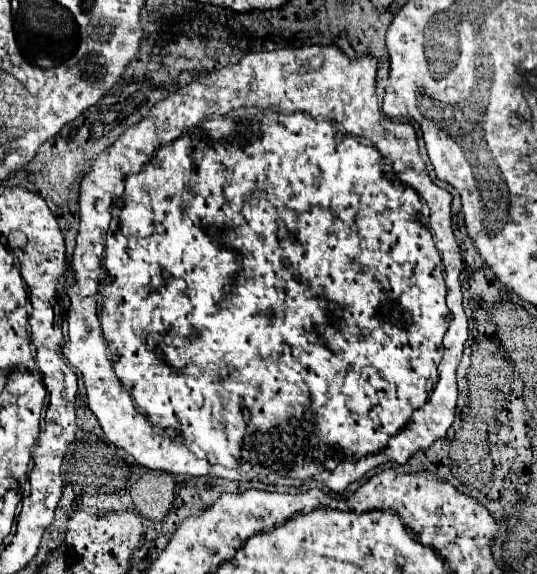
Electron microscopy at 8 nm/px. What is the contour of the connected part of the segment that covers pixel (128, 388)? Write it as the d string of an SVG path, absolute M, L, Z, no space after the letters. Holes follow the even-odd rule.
M313 44L313 46L301 46L301 48L283 48L283 50L271 50L271 52L249 52L249 54L245 54L245 56L243 56L243 58L241 58L241 60L239 60L239 62L237 62L237 64L233 64L233 66L227 66L227 68L223 68L223 70L217 70L217 72L213 72L213 74L209 74L209 76L207 76L207 106L203 106L203 98L199 98L199 94L195 94L195 90L191 90L191 94L187 94L187 86L183 86L183 88L177 88L177 90L175 90L175 92L171 92L171 94L169 94L169 96L167 96L167 98L165 98L165 100L161 100L161 102L157 102L157 104L155 104L155 106L153 106L153 108L151 108L151 110L149 110L149 114L147 114L147 116L145 116L145 118L143 118L143 120L141 120L141 122L137 122L137 124L135 124L135 126L131 126L131 128L127 128L127 130L125 130L125 132L123 132L123 136L119 136L119 138L117 138L117 140L115 140L115 142L113 142L113 144L111 144L111 146L109 146L109 152L107 152L107 150L105 150L105 152L101 152L101 154L99 154L99 156L97 156L97 160L95 160L95 162L93 162L93 168L91 168L91 172L89 172L89 174L87 174L87 176L85 176L85 178L83 178L83 182L81 182L81 190L79 190L79 234L77 234L77 244L75 244L75 252L73 252L73 260L71 260L71 270L73 270L73 278L75 278L75 282L73 282L73 286L67 286L67 288L65 288L65 290L67 290L67 296L69 296L69 302L71 302L71 306L69 306L69 314L67 314L67 322L69 322L69 342L67 342L67 344L63 344L63 348L61 348L61 350L63 350L63 356L65 356L65 358L67 358L67 360L69 360L69 362L71 362L71 366L73 366L73 368L77 368L77 370L79 370L79 372L81 372L81 376L83 376L83 382L85 382L85 390L87 390L87 406L89 406L89 410L91 410L91 412L93 412L93 414L95 414L95 418L97 418L97 420L99 420L99 426L101 426L101 428L103 428L103 432L105 432L105 436L107 436L107 438L109 438L109 440L111 440L111 442L113 442L113 444L115 444L115 446L117 446L117 448L123 448L123 450L125 450L125 452L129 452L129 454L131 454L131 456L133 456L133 458L135 458L135 462L137 462L137 464L141 464L141 466L145 466L145 468L149 468L149 470L165 470L165 472L169 472L169 474L187 474L187 476L207 476L207 474L209 474L209 476L219 476L219 472L217 472L217 470L219 470L219 468L217 468L217 466L211 466L211 464L221 464L221 466L223 466L223 470L239 470L239 472L241 472L241 474L243 474L243 482L251 482L251 480L257 480L257 482L263 482L263 484L269 484L269 486L297 486L297 484L299 484L299 480L305 480L305 478L313 478L313 476L315 476L315 474L319 474L319 472L325 472L325 470L331 470L331 472L325 472L325 474L321 474L321 476L319 476L319 482L323 482L323 484L325 484L325 486L327 486L327 488L331 488L331 490L333 490L333 492L339 492L339 494L341 494L341 492L345 492L345 486L347 486L347 484L351 484L351 482L355 482L355 480L361 480L361 476L365 476L365 472L369 472L369 470L371 470L371 468L375 468L375 466L379 466L379 464L383 464L383 462L397 462L397 464L405 464L405 462L407 462L407 460L409 460L409 458L411 458L411 456L413 456L413 454L415 454L415 452L419 452L419 450L425 450L425 448L429 448L429 446L431 446L431 444L433 444L433 442L435 442L435 440L439 440L439 438L445 438L445 432L447 432L447 430L449 430L449 426L451 426L451 424L453 424L453 418L455 418L455 402L457 402L457 380L455 380L455 368L457 368L457 364L459 364L459 362L461 362L461 356L463 356L463 346L465 346L465 342L467 342L467 334L469 334L469 330L467 330L467 318L465 318L465 312L463 312L463 304L461 304L461 284L459 284L459 272L461 272L461 254L459 254L459 244L457 244L457 240L455 240L455 236L453 236L453 228L451 228L451 194L449 194L449 192L447 192L447 190L443 190L443 188L439 188L439 186L437 186L437 184L433 184L433 180L431 180L431 178L429 178L429 174L427 174L427 168L425 168L425 162L423 162L423 160L421 160L421 156L419 156L419 146L417 146L417 134L415 134L415 128L413 128L413 126L409 126L409 122L399 122L399 120L393 120L393 118L387 118L387 116L385 116L385 114L381 114L381 110L379 110L379 104L377 104L377 92L375 92L375 72L377 72L377 60L375 60L375 58L373 58L373 56L369 56L369 54L367 54L367 56L361 56L361 58L349 58L349 56L345 56L345 54L343 54L343 52L341 52L341 48L339 48L339 46L335 46L335 44L325 44L325 46L317 46L317 44ZM249 94L251 94L251 106L257 106L257 108L269 108L269 106L275 106L275 108L279 108L279 110L287 110L287 112L291 112L291 114L281 114L281 112L275 112L275 110L257 110L257 108L239 108L239 106L247 106L247 104L249 104ZM353 136L357 136L357 138L367 138L367 140L369 140L369 142L373 142L373 146L375 146L375 148L377 148L377 150L375 150L375 148L373 148L373 146L369 146L369 144L363 144L363 142L359 142L359 140L357 140L357 138L353 138ZM413 188L415 188L415 190L417 190L417 192L419 192L419 196L421 196L421 198L423 198L423 200L425 200L425 204L427 204L427 206L429 206L429 224L431 224L431 232L429 232L429 226L427 226L427 220L425 220L425 216L423 216L423 212L421 212L421 210L423 210L423 204L421 204L421 200L419 200L419 196L417 196L417 194L415 194L415 190L413 190ZM119 196L121 196L121 202L119 202L119 206L115 206L115 208L113 208L113 200L116 200L116 199L117 199L117 198L119 198ZM103 268L105 268L105 270L107 270L107 274L105 274L105 276L103 276L103 278L101 278L101 284L99 284L99 274L101 274L101 270L103 270ZM97 290L99 290L99 306L101 306L101 310L99 310L99 316L101 316L101 322L99 322L99 316L97 316ZM133 400L135 400L135 402L137 402L137 404L139 404L139 406L141 406L141 410L143 410L143 414L145 414L145 416L147 416L147 418L149 418L149 420L151 420L151 422L149 422L149 420L147 420L147 418L145 418L145 416L143 416L143 414L141 414L141 412L137 412L137 408L135 408L135 404L133 404ZM151 424L153 424L153 426L155 426L155 428L159 428L159 430L165 430L165 432L169 432L169 430L171 430L171 432L175 432L175 442L177 442L177 444L183 444L183 446L177 446L177 444L173 444L173 442L171 442L171 440L169 440L169 438L163 438L163 436L159 436L159 434L155 434L155 432L153 432L153 428L151 428Z

